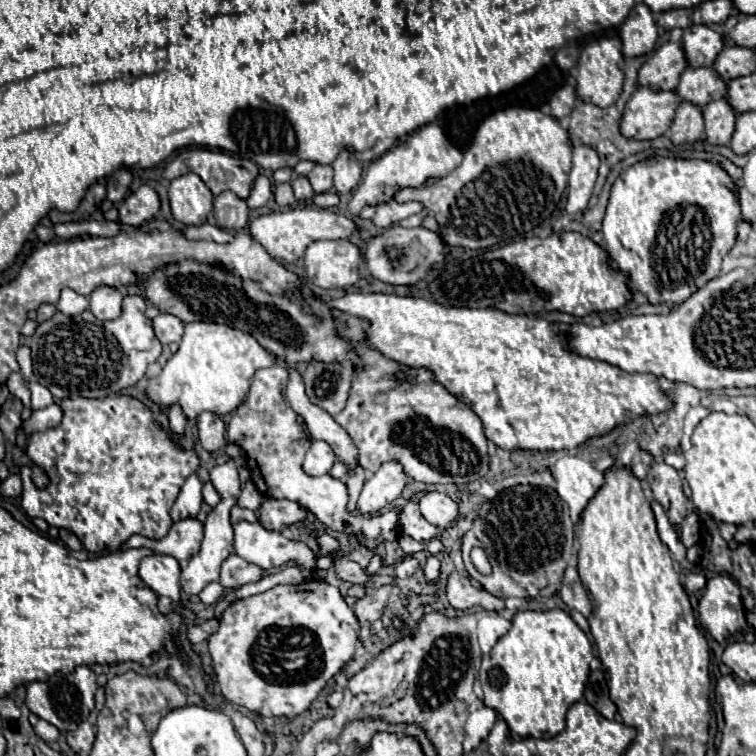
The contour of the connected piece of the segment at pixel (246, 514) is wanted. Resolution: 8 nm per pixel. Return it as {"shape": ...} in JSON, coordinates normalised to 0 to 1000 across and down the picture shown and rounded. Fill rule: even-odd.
{"shape":[[[307,671],[307,692],[315,689],[331,689],[331,692],[341,692],[341,681],[331,673],[320,673],[320,671]]]}

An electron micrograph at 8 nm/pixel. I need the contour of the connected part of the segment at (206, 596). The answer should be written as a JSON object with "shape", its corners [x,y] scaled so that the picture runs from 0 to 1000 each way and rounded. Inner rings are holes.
{"shape":[[[275,771],[275,774],[267,779],[267,784],[265,784],[267,798],[278,798],[278,800],[288,798],[294,790],[296,790],[296,776],[294,776],[291,771]]]}

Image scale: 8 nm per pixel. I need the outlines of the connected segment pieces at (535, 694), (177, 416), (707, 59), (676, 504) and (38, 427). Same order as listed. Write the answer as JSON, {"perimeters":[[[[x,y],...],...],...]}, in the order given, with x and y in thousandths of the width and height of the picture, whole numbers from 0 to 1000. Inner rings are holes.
{"perimeters":[[[[743,806],[720,811],[685,808],[677,816],[672,837],[638,869],[632,893],[640,914],[638,927],[643,935],[659,940],[680,978],[683,972],[706,978],[733,975],[749,962],[751,935],[770,925],[783,872],[780,848]],[[651,901],[661,901],[661,909]]],[[[229,536],[224,545],[224,570],[226,574],[239,578],[246,566],[247,554],[238,537]]],[[[915,33],[910,38],[905,38],[905,49],[902,49],[902,67],[907,67],[907,81],[913,83],[913,89],[939,89],[944,83],[944,78],[950,75],[950,70],[958,62],[958,49],[937,36],[937,33]]],[[[868,610],[857,623],[857,639],[865,660],[878,671],[889,694],[902,694],[910,677],[911,660],[902,649],[902,634],[897,623],[876,610]]],[[[66,536],[66,538],[58,538],[58,541],[48,541],[42,544],[42,549],[29,557],[26,567],[34,573],[34,575],[42,575],[48,570],[61,570],[61,567],[69,567],[79,560],[82,554],[82,541],[77,536]]]]}

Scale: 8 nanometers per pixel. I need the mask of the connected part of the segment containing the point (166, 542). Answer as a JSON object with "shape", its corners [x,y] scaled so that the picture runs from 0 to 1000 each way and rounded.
{"shape":[[[259,684],[238,687],[238,689],[228,692],[220,710],[214,710],[209,716],[193,716],[193,713],[185,713],[185,716],[188,716],[185,718],[188,724],[198,724],[209,734],[228,734],[235,742],[251,739],[254,734],[259,734],[265,729],[267,689]]]}

